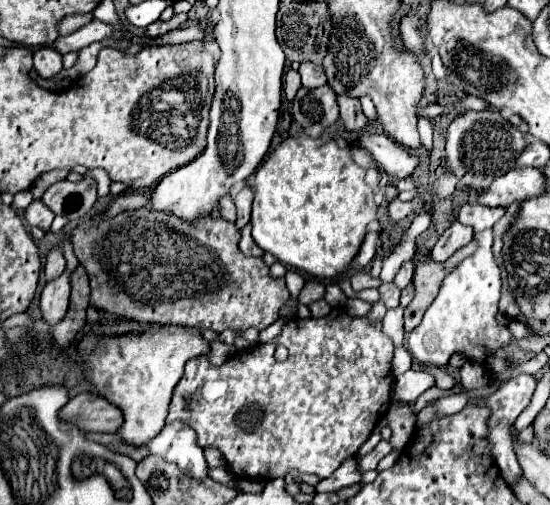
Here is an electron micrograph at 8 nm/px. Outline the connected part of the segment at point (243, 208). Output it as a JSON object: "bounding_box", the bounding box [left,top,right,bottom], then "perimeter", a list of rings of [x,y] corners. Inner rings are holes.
{"bounding_box":[234,184,254,228],"perimeter":[[[246,184],[246,186],[238,192],[238,196],[234,198],[236,210],[238,210],[238,220],[236,220],[236,226],[238,226],[238,228],[244,228],[244,226],[250,222],[250,206],[252,206],[252,198],[254,198],[252,192],[254,192],[254,190],[250,190],[250,186]]]}

